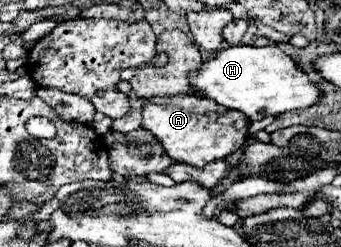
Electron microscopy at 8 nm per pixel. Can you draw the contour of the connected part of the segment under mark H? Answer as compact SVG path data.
M278 45L224 47L214 57L206 59L198 73L190 75L188 81L194 91L228 109L246 113L252 121L264 119L266 115L282 115L294 109L308 109L320 99L318 87L310 83L308 75L302 73Z

